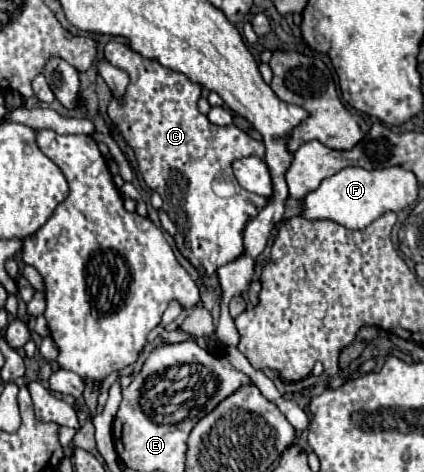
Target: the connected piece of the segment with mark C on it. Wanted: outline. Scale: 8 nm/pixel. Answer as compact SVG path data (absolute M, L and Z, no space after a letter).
M116 41L106 43L104 55L114 67L126 71L130 77L130 83L126 87L122 101L118 101L118 99L110 101L108 117L118 127L118 131L122 133L126 143L132 147L146 185L152 191L156 191L164 201L162 209L158 211L160 223L176 239L180 253L200 273L212 275L218 267L240 257L240 253L244 251L242 235L244 235L246 223L250 219L254 219L256 213L260 213L260 209L268 203L268 199L242 189L238 185L236 177L232 175L234 159L250 157L250 155L262 157L264 145L262 145L262 141L256 141L250 135L246 135L244 131L240 131L236 125L218 127L218 125L210 123L208 117L198 111L198 99L200 99L202 87L196 83L190 83L184 73L162 67L154 59L150 61L146 57L140 57L138 53L132 53L132 49L128 49L126 45L116 43Z

